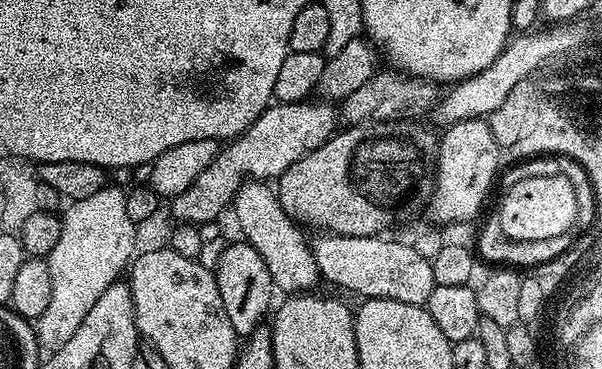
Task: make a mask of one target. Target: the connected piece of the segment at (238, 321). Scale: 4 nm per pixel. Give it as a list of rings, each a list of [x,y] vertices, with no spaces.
[[[239,243],[228,244],[221,250],[220,261],[214,264],[214,271],[218,282],[218,294],[222,294],[222,306],[226,306],[226,318],[230,318],[230,326],[234,326],[237,337],[247,338],[254,329],[265,323],[273,307],[274,285],[266,262],[262,262],[262,254],[258,254],[258,250],[254,250],[250,243]]]

